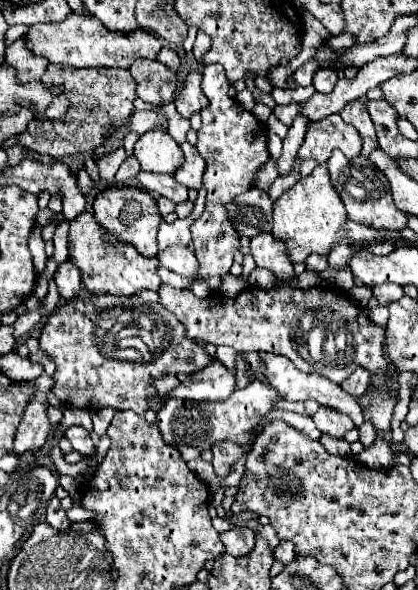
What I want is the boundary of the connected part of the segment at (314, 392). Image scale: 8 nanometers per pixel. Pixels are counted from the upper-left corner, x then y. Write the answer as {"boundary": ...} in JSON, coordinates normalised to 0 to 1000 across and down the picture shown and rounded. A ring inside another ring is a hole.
{"boundary":[[[624,595],[620,605],[634,612],[639,619],[639,629],[634,629],[634,639],[648,646],[648,653],[677,669],[682,680],[734,680],[734,676],[754,676],[763,680],[763,686],[778,686],[778,690],[797,690],[806,693],[811,700],[825,700],[844,710],[844,717],[859,724],[868,717],[868,697],[864,697],[864,686],[854,683],[854,673],[840,673],[835,666],[816,663],[811,653],[801,653],[797,646],[768,639],[768,636],[739,636],[739,632],[725,632],[715,629],[691,608],[672,605],[672,602],[653,602],[653,598],[639,598],[639,595]]]}

